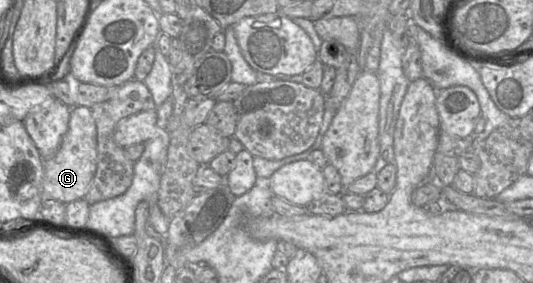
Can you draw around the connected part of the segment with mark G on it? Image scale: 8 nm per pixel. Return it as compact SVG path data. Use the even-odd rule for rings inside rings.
M75 106L70 109L68 130L56 153L44 161L43 194L68 204L87 194L97 168L97 130L91 109Z

